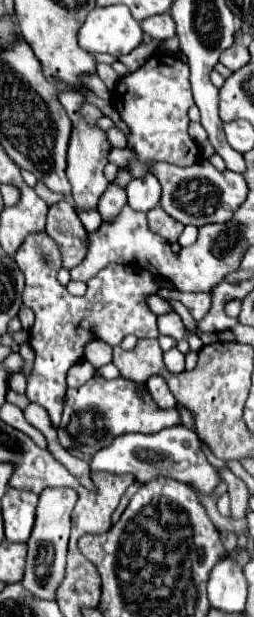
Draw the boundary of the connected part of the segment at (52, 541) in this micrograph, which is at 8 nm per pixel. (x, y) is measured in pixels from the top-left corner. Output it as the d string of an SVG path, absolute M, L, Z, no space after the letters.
M71 487L45 489L39 495L35 527L33 527L33 533L27 541L27 545L29 545L27 569L25 569L25 577L21 581L23 587L39 599L53 599L55 601L55 591L59 589L59 583L63 581L67 539L69 539L69 529L71 529L71 511L73 511L77 499L79 499L79 495Z

